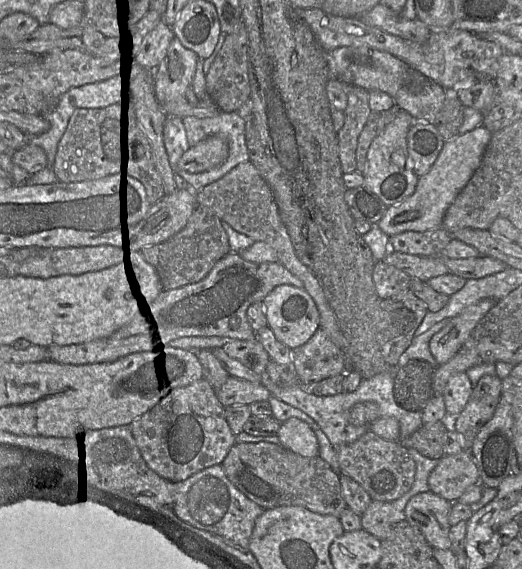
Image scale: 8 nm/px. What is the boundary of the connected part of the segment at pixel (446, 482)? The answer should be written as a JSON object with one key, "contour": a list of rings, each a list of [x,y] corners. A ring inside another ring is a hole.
{"contour":[[[470,451],[444,455],[428,478],[430,491],[456,502],[472,485],[479,483],[479,472]]]}

